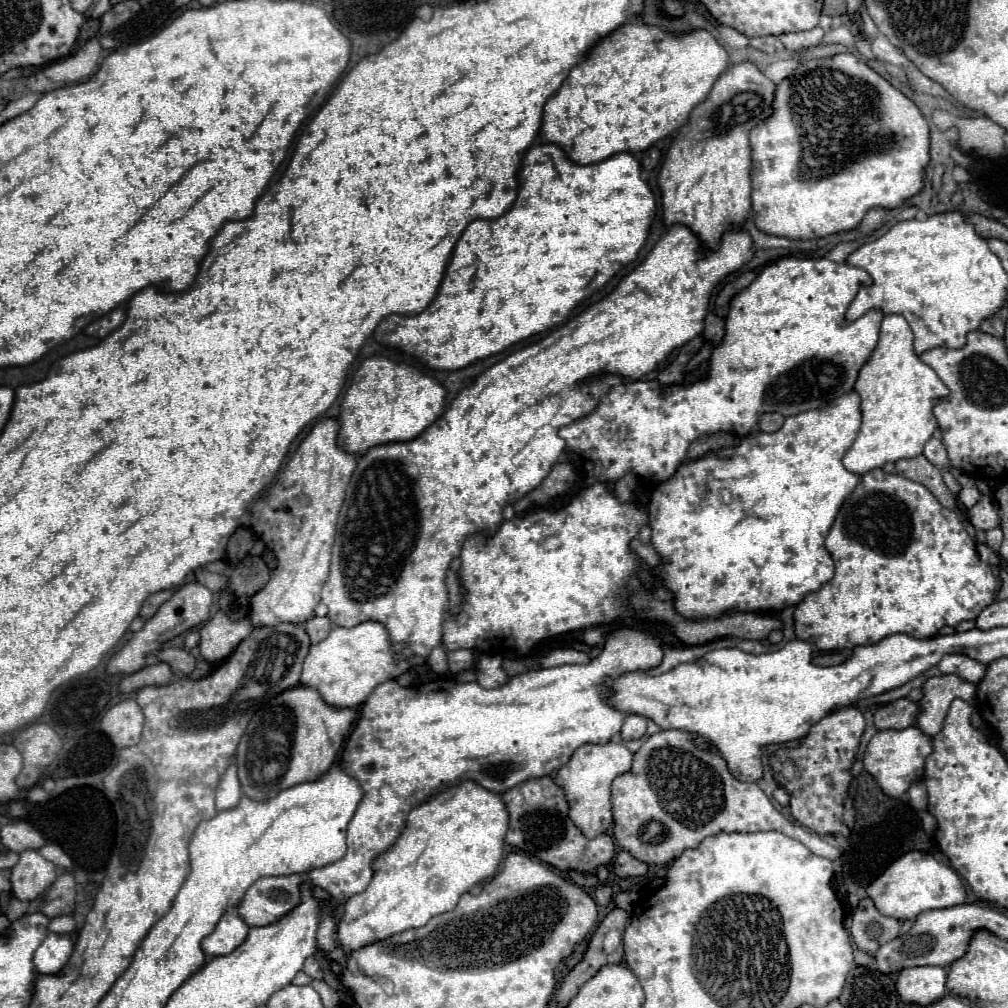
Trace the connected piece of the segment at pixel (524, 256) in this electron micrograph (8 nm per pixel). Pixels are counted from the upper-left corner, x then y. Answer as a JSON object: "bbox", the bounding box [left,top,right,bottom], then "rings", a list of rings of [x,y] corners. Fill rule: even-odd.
{"bbox":[374,143,656,371],"rings":[[[534,143],[524,155],[520,191],[514,207],[498,219],[476,219],[454,247],[452,261],[436,299],[418,315],[390,315],[374,331],[374,339],[418,357],[430,369],[456,371],[474,361],[498,355],[508,347],[558,327],[570,311],[602,289],[624,265],[638,257],[656,217],[656,197],[640,177],[640,163],[630,153],[600,163],[572,163],[560,145]]]}

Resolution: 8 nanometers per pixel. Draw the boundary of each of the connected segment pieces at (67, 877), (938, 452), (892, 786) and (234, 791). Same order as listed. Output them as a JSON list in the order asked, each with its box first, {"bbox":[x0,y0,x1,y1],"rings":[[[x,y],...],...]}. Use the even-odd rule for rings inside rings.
[{"bbox":[38,873,76,919],"rings":[[[62,873],[52,883],[48,893],[42,897],[38,911],[52,919],[58,915],[74,913],[74,905],[76,905],[76,881],[70,873]]]},{"bbox":[924,437,958,493],"rings":[[[932,437],[926,445],[924,445],[924,457],[934,465],[934,467],[938,467],[940,469],[940,473],[942,473],[942,477],[944,477],[944,483],[948,485],[948,489],[952,491],[952,493],[958,493],[958,483],[956,483],[956,479],[952,477],[952,473],[950,473],[950,463],[948,463],[948,453],[946,453],[946,449],[944,449],[944,445],[942,445],[942,441],[938,441],[936,437]]]},{"bbox":[864,725,932,799],"rings":[[[910,725],[908,729],[884,729],[878,731],[864,753],[864,767],[882,791],[894,799],[904,795],[912,783],[918,783],[924,777],[926,757],[932,753],[932,737],[928,737],[918,725]]]},{"bbox":[216,755,242,811],"rings":[[[232,755],[230,765],[222,773],[220,783],[216,787],[216,807],[220,811],[232,809],[232,807],[236,807],[240,797],[242,797],[242,789],[240,789],[240,781],[238,781],[238,775],[236,775],[236,757]]]}]

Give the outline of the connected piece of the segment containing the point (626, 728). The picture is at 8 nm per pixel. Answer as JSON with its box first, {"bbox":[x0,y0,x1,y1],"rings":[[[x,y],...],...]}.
{"bbox":[622,715,648,741],"rings":[[[628,715],[624,725],[622,725],[622,739],[624,741],[630,741],[630,739],[640,739],[644,733],[646,733],[646,727],[648,727],[648,719],[642,717],[642,715]]]}

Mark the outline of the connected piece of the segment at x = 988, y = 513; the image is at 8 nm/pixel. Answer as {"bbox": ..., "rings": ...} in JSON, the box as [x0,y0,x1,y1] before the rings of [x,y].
{"bbox":[968,495,998,529],"rings":[[[982,495],[980,501],[968,511],[968,519],[974,525],[974,529],[994,529],[998,527],[998,505],[994,497],[986,497]]]}

